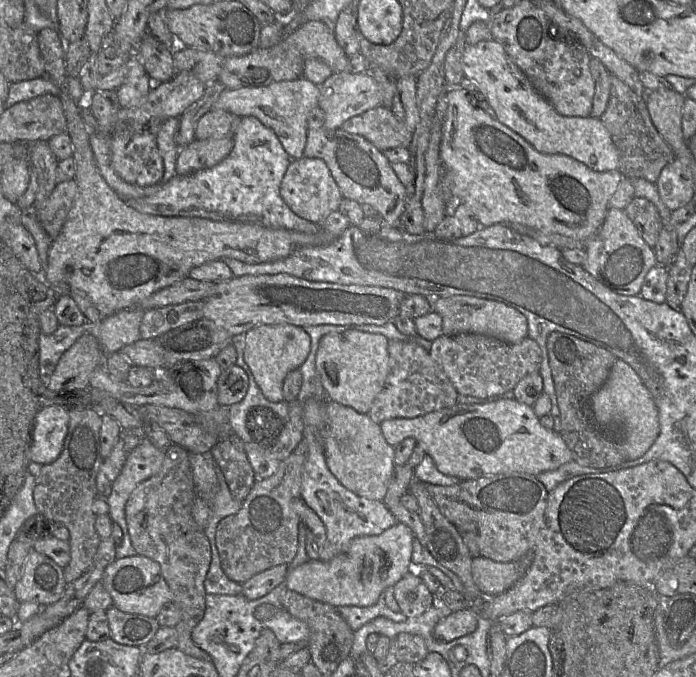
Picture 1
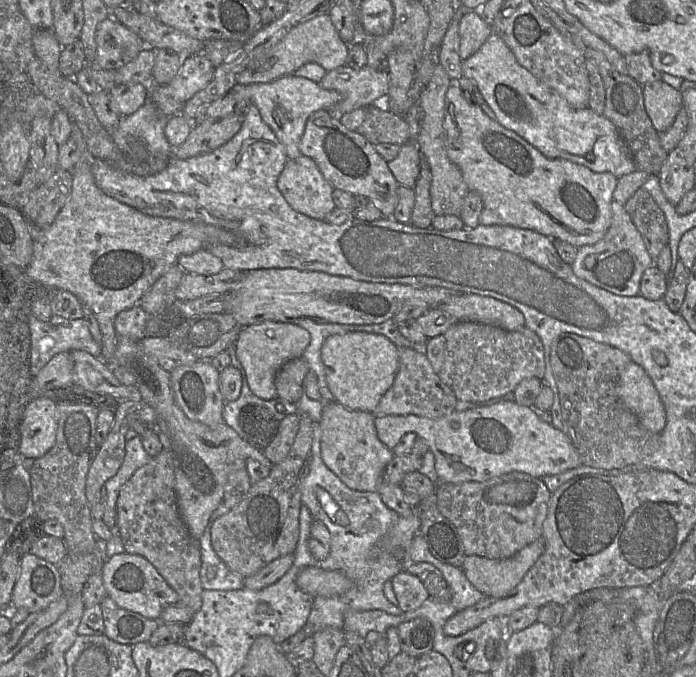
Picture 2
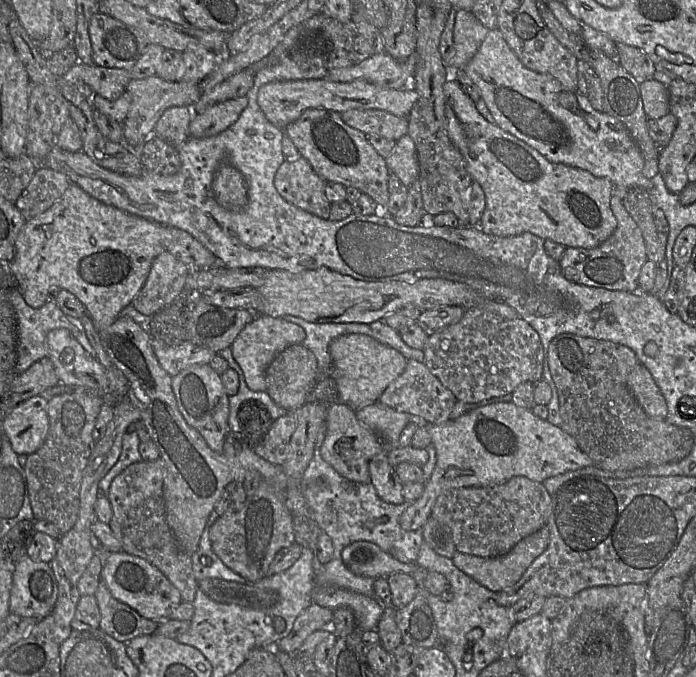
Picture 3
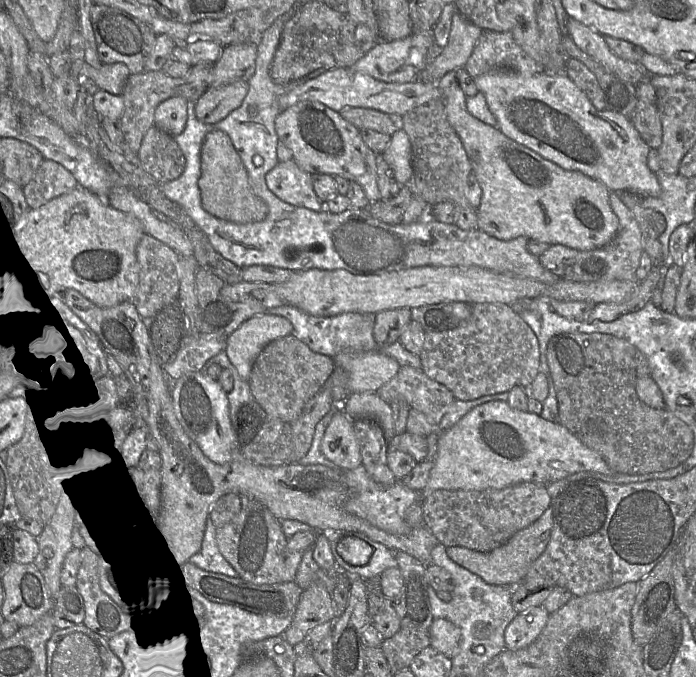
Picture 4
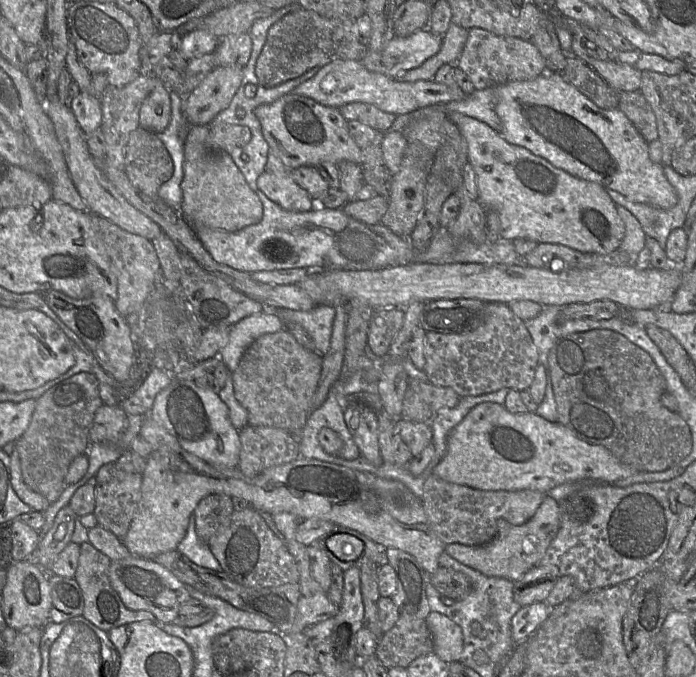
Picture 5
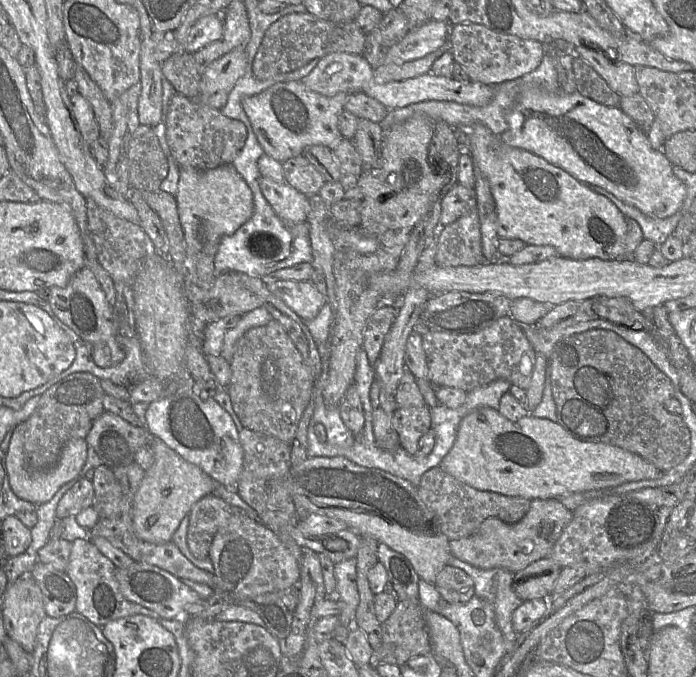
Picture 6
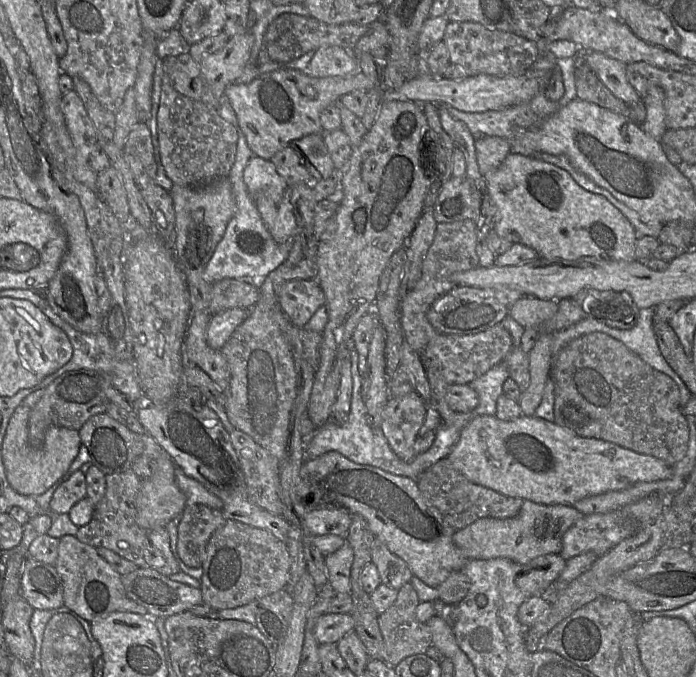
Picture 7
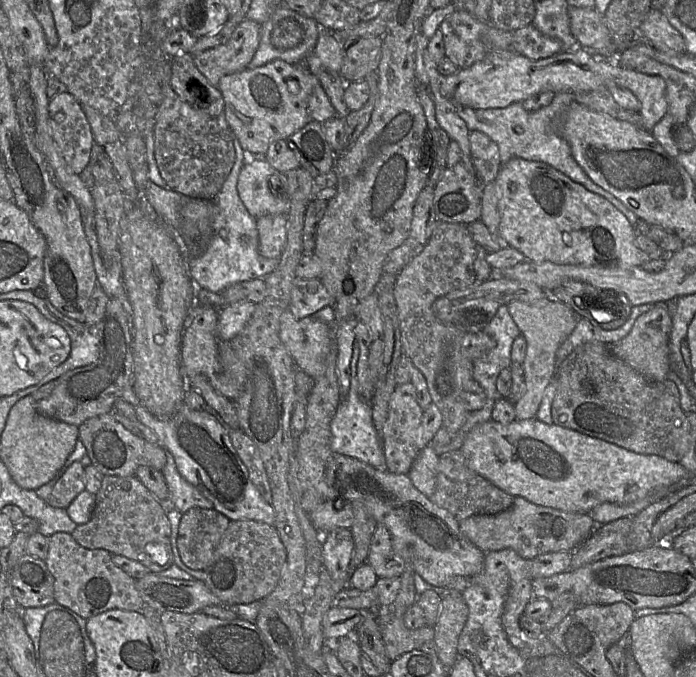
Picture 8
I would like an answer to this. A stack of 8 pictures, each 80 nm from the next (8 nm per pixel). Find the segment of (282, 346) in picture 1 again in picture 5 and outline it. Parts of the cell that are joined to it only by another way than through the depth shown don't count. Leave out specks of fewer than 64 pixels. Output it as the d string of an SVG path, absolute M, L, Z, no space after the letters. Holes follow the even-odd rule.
M266 312L249 315L231 326L219 357L230 371L234 371L247 348L261 335L283 330L279 316Z

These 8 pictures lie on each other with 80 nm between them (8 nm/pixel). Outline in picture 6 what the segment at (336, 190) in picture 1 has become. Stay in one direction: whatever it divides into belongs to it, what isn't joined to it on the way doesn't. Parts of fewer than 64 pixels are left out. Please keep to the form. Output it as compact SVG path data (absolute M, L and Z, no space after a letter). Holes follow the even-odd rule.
M260 177L259 186L265 199L285 224L296 225L306 221L309 197L287 182L276 182L266 177Z

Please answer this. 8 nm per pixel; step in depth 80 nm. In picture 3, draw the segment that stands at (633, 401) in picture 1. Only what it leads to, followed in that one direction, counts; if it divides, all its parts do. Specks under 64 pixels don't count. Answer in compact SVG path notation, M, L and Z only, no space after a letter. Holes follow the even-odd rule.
M638 364L632 370L627 378L627 384L646 414L656 419L666 419L666 400L644 365Z

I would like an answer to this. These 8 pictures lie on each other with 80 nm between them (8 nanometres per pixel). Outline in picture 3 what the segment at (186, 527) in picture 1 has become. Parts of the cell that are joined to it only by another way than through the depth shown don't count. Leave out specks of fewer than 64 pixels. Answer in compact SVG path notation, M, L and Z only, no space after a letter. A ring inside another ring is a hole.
M160 458L133 463L119 473L106 494L112 507L108 525L123 551L157 567L179 590L182 601L193 603L198 591L198 580L192 568L191 554L180 548L167 523L163 496L164 475L165 466Z

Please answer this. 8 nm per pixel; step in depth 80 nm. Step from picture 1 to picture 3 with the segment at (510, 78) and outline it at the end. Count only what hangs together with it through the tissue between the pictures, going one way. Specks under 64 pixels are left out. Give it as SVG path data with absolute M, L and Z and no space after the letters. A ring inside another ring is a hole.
M499 29L490 30L476 55L462 68L478 87L497 126L537 150L549 162L608 178L614 186L652 188L642 169L645 159L625 125L595 110L578 91L566 89L555 77L526 68Z

